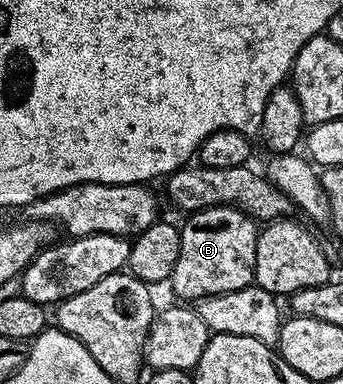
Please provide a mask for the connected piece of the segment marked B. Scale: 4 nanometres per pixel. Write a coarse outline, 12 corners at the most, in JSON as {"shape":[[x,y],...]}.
{"shape":[[203,208],[180,225],[178,301],[254,283],[258,221]]}

